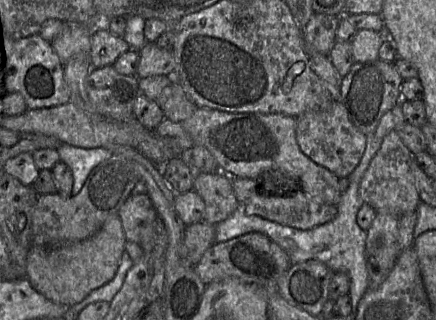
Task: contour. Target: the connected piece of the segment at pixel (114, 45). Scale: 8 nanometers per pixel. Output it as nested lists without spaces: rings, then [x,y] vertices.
[[[105,26],[95,30],[91,44],[90,60],[93,68],[113,66],[122,54],[131,50],[123,37],[113,34]]]

